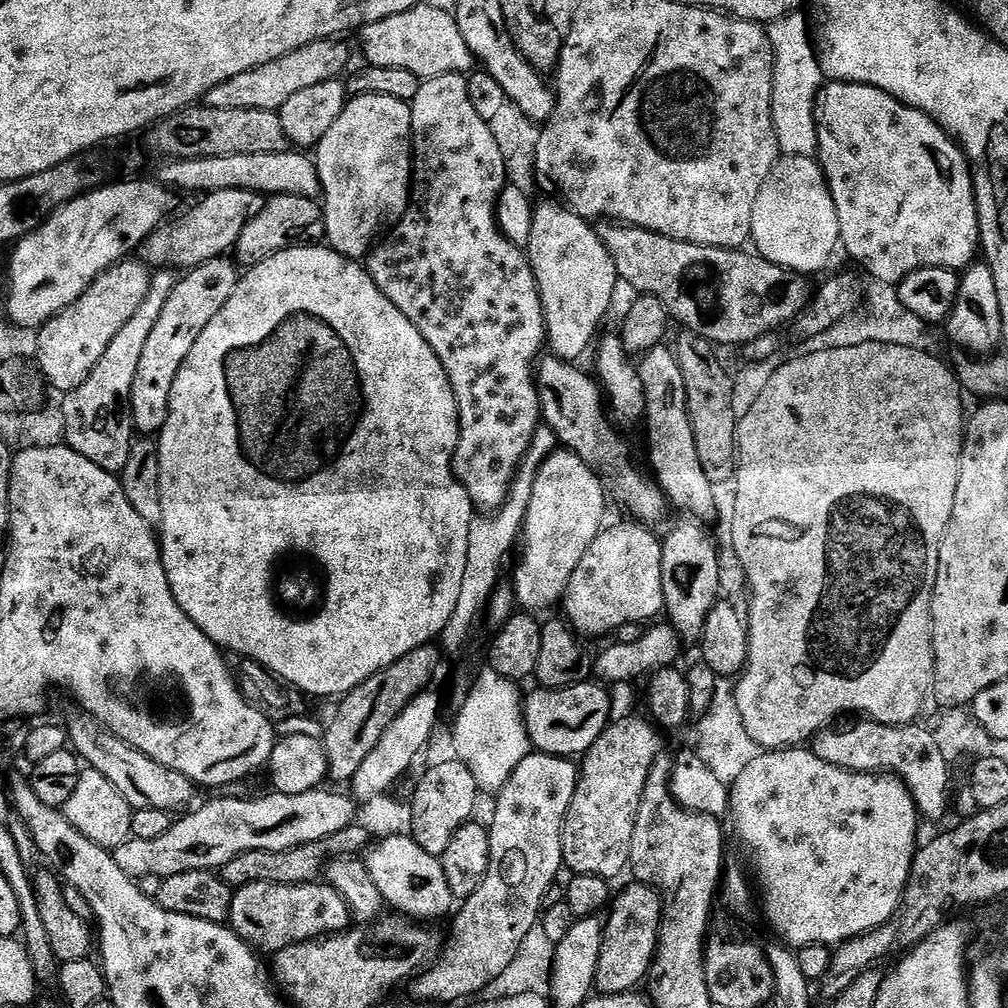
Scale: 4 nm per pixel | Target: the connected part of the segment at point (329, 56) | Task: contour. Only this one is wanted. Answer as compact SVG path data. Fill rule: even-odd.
M333 38L310 42L290 54L278 58L274 62L266 62L266 66L258 66L254 70L246 70L246 74L238 74L238 78L227 80L222 86L216 86L214 90L208 92L206 97L207 107L279 112L282 106L286 106L286 102L290 102L290 98L294 98L294 94L298 94L302 90L310 90L310 86L322 86L322 82L340 80L343 77L343 72L352 64L352 48L344 40L347 39Z

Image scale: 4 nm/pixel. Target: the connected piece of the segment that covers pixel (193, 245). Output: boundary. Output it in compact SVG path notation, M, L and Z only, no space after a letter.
M218 190L197 200L200 201L185 216L177 215L171 222L161 224L160 229L140 245L139 259L149 269L191 270L211 260L227 257L235 249L238 238L242 238L242 230L262 214L265 197L250 190Z

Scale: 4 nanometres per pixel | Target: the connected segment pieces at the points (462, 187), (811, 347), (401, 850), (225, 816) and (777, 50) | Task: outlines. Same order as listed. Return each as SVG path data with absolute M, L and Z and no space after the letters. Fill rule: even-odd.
M448 73L442 77L423 81L418 94L410 103L412 106L412 151L414 153L411 207L399 224L395 225L373 247L367 257L366 267L368 273L374 278L378 290L382 290L382 294L386 294L386 298L390 298L390 302L394 302L394 306L398 306L398 310L402 310L402 314L406 314L406 318L410 318L410 322L414 322L414 326L418 326L422 338L426 338L426 342L430 342L434 354L438 354L438 358L450 378L456 401L460 407L460 441L452 459L452 473L455 474L458 483L464 487L466 494L470 494L473 505L479 511L481 508L484 514L496 514L508 503L512 485L515 484L528 451L532 448L532 440L535 439L537 432L542 427L538 380L534 375L534 366L532 370L532 363L535 362L536 355L543 350L544 346L546 348L548 325L544 314L544 303L540 298L540 287L525 249L511 244L504 237L503 230L500 229L500 223L496 216L496 204L500 201L500 193L509 183L507 164L498 148L498 142L495 141L491 123L480 118L477 111L474 110L473 103L470 102L467 79L459 73Z
M881 280L871 281L869 288L866 288L866 308L869 310L858 310L846 318L830 326L825 332L814 337L805 337L802 341L801 353L822 354L823 351L842 350L847 347L862 346L866 342L882 342L883 344L907 346L911 349L922 350L923 352L937 353L938 340L931 325L928 325L916 314L911 314L902 306L899 289L892 284L884 283Z
M411 835L386 838L377 846L379 847L369 857L367 855L366 863L385 903L390 908L393 907L393 911L420 922L436 920L444 915L447 917L453 911L454 897L441 857L427 854Z
M315 790L302 794L284 794L277 791L272 796L264 796L261 800L235 800L228 796L225 800L212 800L201 806L190 816L181 815L170 826L166 834L160 838L143 839L132 836L122 849L124 873L137 881L147 876L173 876L186 874L190 870L206 872L222 870L234 858L254 850L290 850L298 846L306 846L310 842L318 842L322 838L330 838L330 834L338 834L354 823L357 819L358 804L351 795L343 796L340 792L324 792Z
M803 11L792 12L773 20L767 25L766 31L772 43L772 58L774 60L774 90L772 91L772 117L774 130L778 138L778 146L784 156L811 156L817 155L819 144L816 133L818 119L818 101L822 96L822 89L826 84L826 77L820 68L820 60L816 57L814 36L810 31L810 20L804 17Z

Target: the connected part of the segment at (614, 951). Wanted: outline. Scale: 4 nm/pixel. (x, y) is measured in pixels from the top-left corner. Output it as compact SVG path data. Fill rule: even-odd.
M632 882L632 885L624 893L617 895L611 901L610 911L603 925L603 959L602 980L604 978L603 991L608 994L618 992L630 992L637 987L636 983L643 981L648 975L648 969L652 967L652 959L656 956L656 939L660 937L660 922L662 919L662 897L654 888L647 884Z

